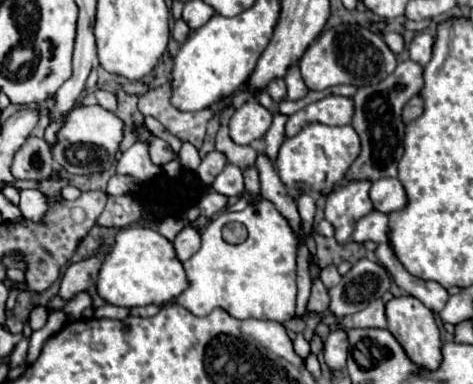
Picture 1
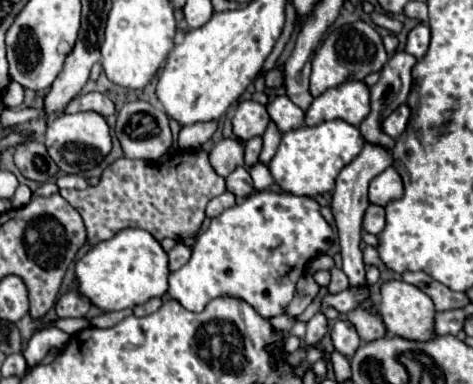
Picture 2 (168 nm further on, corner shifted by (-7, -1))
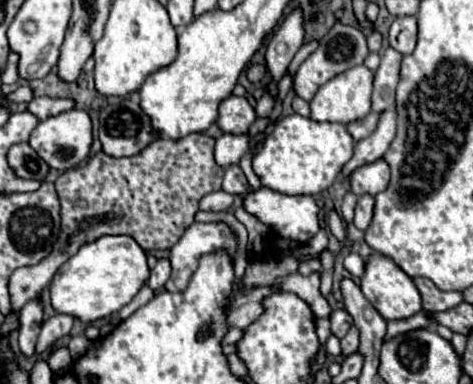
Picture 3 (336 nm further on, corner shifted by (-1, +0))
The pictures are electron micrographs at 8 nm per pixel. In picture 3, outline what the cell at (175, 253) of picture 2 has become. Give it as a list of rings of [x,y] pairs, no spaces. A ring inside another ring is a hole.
[[[159,259],[157,265],[155,265],[153,271],[151,271],[151,277],[149,277],[149,283],[147,283],[147,285],[149,285],[153,291],[159,291],[159,289],[163,289],[165,281],[169,279],[169,275],[171,275],[169,259]]]

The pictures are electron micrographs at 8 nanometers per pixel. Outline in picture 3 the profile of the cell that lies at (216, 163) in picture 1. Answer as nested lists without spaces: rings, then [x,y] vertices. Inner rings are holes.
[[[223,133],[215,141],[215,161],[221,169],[227,169],[229,165],[239,163],[239,159],[249,151],[249,139],[247,135],[229,135]]]

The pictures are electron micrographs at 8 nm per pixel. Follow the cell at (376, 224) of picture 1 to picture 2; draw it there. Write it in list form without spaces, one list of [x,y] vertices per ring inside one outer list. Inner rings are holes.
[[[369,204],[363,216],[363,230],[371,232],[371,234],[379,234],[385,226],[385,210],[383,206],[377,204]]]

